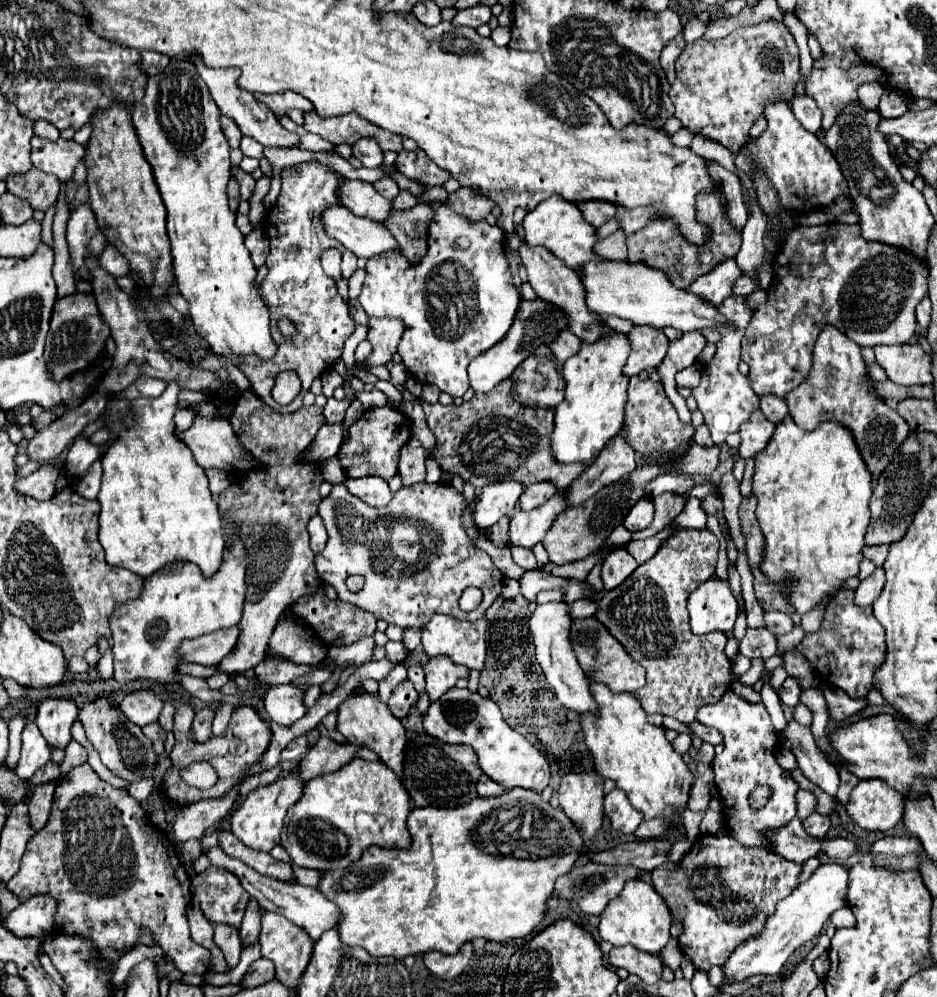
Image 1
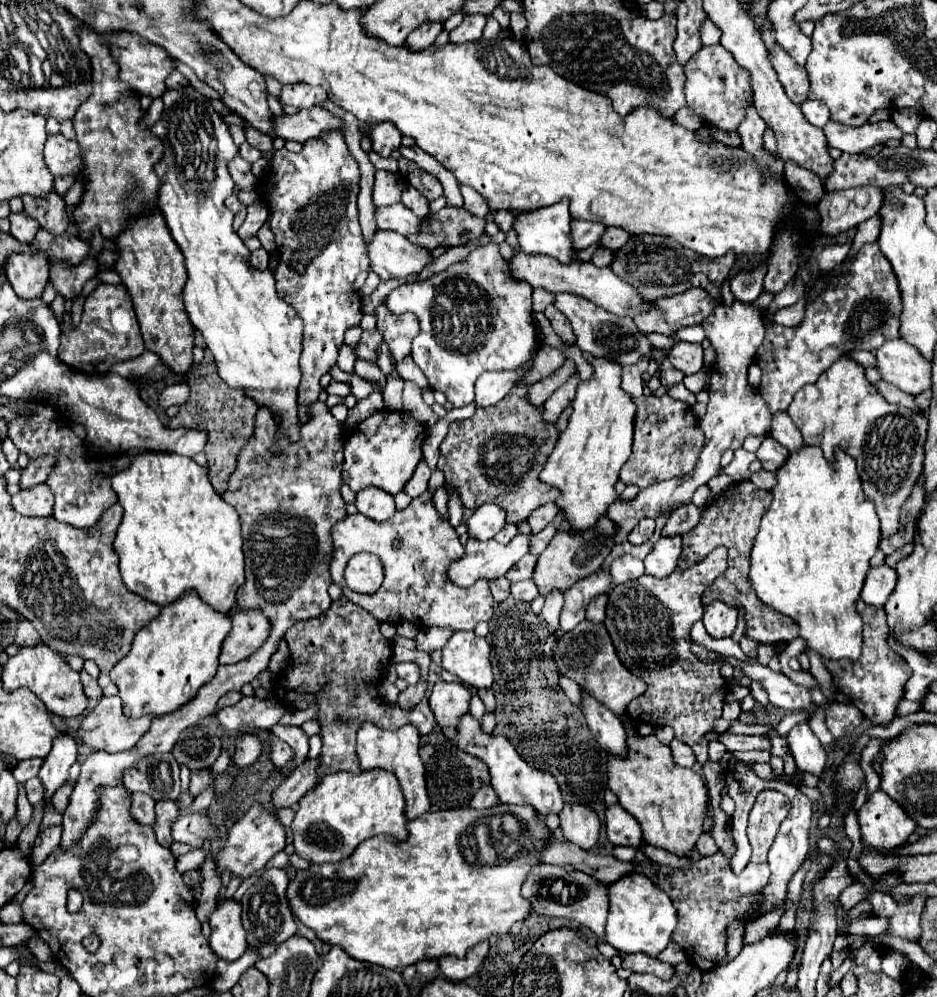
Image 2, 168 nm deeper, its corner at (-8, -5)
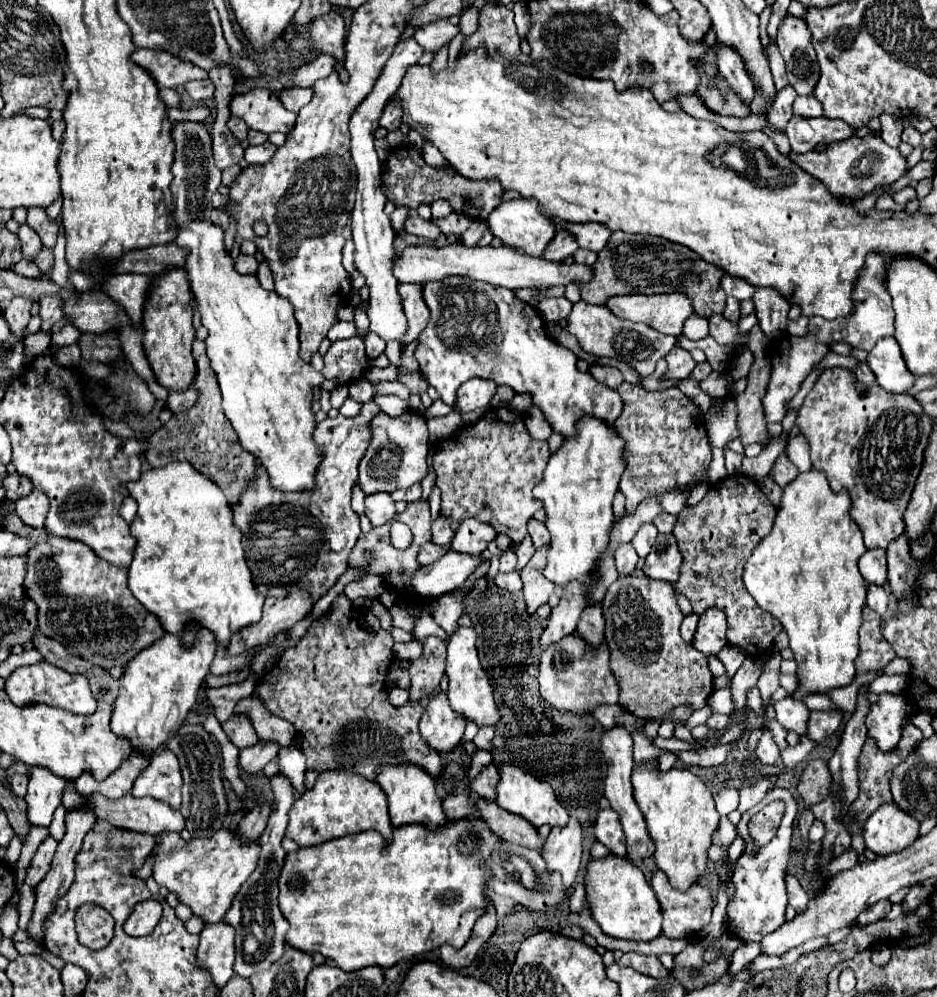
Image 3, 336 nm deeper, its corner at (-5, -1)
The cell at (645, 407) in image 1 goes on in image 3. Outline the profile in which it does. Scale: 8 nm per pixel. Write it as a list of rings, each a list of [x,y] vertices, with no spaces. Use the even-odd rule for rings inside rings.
[[[624,382],[618,388],[624,410],[614,422],[618,436],[624,440],[626,470],[620,492],[626,496],[626,512],[634,512],[640,502],[666,492],[692,492],[698,484],[708,484],[708,466],[712,460],[702,410],[678,388],[648,392]]]

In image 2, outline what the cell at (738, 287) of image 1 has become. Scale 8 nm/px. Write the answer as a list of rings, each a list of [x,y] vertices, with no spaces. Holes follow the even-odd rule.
[[[762,263],[751,272],[741,272],[731,278],[731,292],[737,300],[753,302],[763,292],[763,278],[767,272],[766,263]]]

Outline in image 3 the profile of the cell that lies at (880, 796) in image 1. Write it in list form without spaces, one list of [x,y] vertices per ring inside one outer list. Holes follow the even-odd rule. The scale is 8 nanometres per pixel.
[[[886,804],[880,806],[864,826],[864,840],[866,848],[872,850],[876,856],[886,856],[892,852],[902,852],[904,848],[912,846],[918,838],[920,822],[902,814],[898,806]]]

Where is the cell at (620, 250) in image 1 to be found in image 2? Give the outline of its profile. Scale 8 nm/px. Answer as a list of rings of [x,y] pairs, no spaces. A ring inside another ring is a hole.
[[[599,248],[599,250],[591,256],[591,262],[593,262],[595,266],[611,266],[613,258],[615,258],[615,252],[613,252],[613,250]]]

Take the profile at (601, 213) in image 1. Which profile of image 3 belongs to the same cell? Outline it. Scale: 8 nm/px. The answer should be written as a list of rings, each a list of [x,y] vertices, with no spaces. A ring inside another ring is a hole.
[[[556,232],[554,240],[546,246],[546,250],[542,252],[542,258],[550,260],[550,262],[562,262],[568,256],[572,256],[578,250],[578,246],[574,246],[574,238],[570,238],[570,234],[562,234]]]

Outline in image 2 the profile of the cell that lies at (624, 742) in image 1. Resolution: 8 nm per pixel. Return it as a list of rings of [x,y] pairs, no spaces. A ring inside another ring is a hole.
[[[625,718],[623,726],[627,732],[627,756],[609,756],[609,788],[617,794],[619,804],[641,824],[645,844],[665,848],[679,856],[689,854],[705,818],[707,786],[703,778],[693,768],[677,766],[671,748],[661,744],[657,736],[639,736],[633,720]]]

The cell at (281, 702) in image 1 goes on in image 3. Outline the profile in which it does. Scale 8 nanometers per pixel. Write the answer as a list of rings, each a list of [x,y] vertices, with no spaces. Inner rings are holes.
[[[276,774],[272,780],[272,790],[274,790],[274,804],[272,804],[272,812],[268,818],[268,826],[264,830],[264,834],[260,836],[258,844],[260,844],[260,858],[258,858],[258,866],[256,870],[250,874],[250,878],[246,880],[246,884],[242,886],[242,890],[238,892],[238,898],[234,898],[234,906],[230,906],[230,910],[226,912],[224,922],[230,924],[236,930],[236,960],[234,960],[234,972],[242,978],[250,978],[256,972],[264,972],[268,970],[274,962],[280,960],[280,956],[286,950],[284,944],[284,936],[288,930],[288,922],[282,918],[282,912],[278,908],[278,874],[282,870],[282,862],[284,862],[284,848],[280,846],[284,834],[286,834],[286,826],[288,826],[288,810],[294,804],[292,798],[292,784],[286,776]],[[254,934],[258,938],[258,948],[252,954],[246,954],[244,950],[244,942],[246,936]]]

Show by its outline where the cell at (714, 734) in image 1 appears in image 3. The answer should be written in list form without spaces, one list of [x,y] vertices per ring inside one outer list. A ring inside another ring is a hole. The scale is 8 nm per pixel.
[[[764,728],[764,734],[760,738],[760,744],[758,744],[756,754],[758,754],[758,758],[760,758],[760,762],[764,766],[772,766],[780,758],[780,750],[778,750],[776,742],[772,740],[772,732],[768,728]]]

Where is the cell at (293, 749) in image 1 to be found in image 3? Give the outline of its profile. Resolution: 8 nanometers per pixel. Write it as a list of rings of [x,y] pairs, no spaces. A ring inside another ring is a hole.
[[[260,740],[258,744],[250,746],[250,748],[244,748],[240,754],[238,754],[238,762],[240,762],[240,768],[242,772],[246,774],[260,774],[264,770],[264,766],[276,758],[278,754],[278,744],[276,742],[264,742]]]

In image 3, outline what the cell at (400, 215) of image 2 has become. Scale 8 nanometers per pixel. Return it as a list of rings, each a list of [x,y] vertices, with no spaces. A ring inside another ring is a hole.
[[[418,216],[406,220],[406,228],[404,228],[404,230],[410,232],[410,234],[416,234],[416,236],[430,238],[430,240],[436,240],[436,238],[442,234],[440,228],[438,228],[432,220],[422,220],[422,218],[418,218]]]

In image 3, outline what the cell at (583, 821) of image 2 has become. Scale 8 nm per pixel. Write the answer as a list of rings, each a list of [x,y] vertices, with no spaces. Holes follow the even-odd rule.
[[[572,818],[568,826],[552,830],[540,852],[546,870],[560,874],[564,890],[572,890],[582,856],[582,826]]]

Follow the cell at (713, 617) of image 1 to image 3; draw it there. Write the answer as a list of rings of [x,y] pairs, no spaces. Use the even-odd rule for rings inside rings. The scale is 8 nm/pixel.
[[[718,608],[706,610],[700,616],[692,646],[706,656],[716,656],[726,644],[728,644],[728,640],[726,640],[726,614]]]

